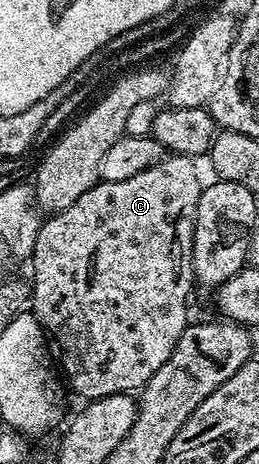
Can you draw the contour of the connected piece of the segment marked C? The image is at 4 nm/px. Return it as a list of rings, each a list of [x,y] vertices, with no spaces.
[[[164,155],[162,160],[153,166],[133,174],[133,178],[125,178],[125,182],[100,182],[94,184],[73,206],[65,210],[48,215],[40,223],[35,248],[29,257],[31,272],[35,280],[30,281],[31,296],[30,311],[34,312],[37,322],[41,322],[44,332],[53,341],[54,351],[57,353],[57,364],[65,377],[65,384],[84,401],[100,400],[109,394],[138,393],[165,362],[169,362],[169,354],[173,354],[173,346],[177,346],[177,338],[181,338],[187,329],[187,299],[191,296],[191,287],[196,287],[195,271],[193,270],[193,234],[195,233],[195,215],[197,202],[201,191],[199,172],[195,169],[196,161],[189,156]]]

